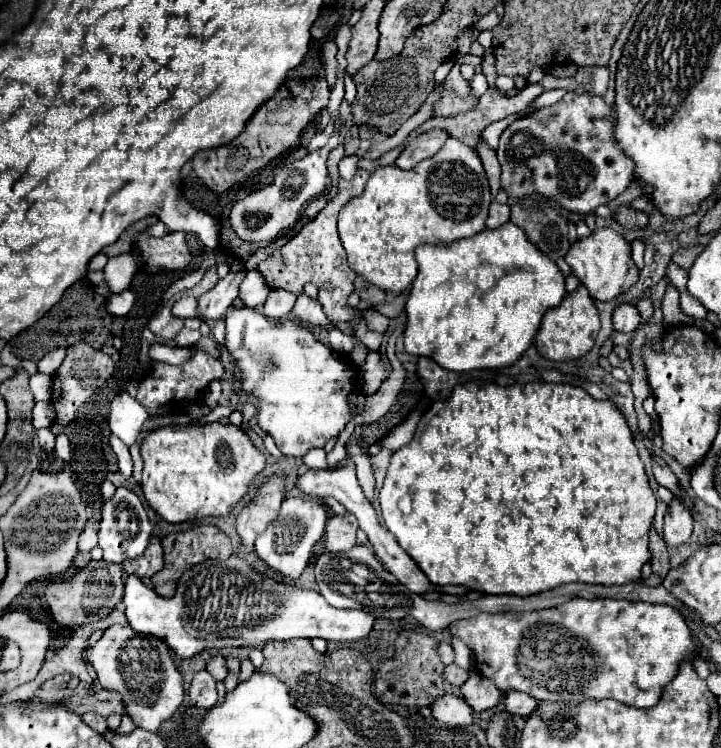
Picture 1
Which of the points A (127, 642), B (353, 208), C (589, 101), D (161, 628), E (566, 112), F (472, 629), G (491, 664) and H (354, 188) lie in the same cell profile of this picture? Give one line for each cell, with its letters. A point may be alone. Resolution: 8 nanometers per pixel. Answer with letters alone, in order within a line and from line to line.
A
B
C E
D
F G
H

